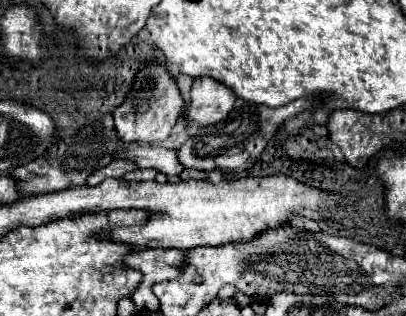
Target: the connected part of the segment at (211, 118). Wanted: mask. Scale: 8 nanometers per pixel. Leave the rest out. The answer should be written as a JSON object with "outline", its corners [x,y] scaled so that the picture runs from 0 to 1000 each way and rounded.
{"outline":[[[488,244],[473,269],[473,307],[458,370],[488,396],[527,396],[576,339],[581,301],[567,275],[522,244]]]}

